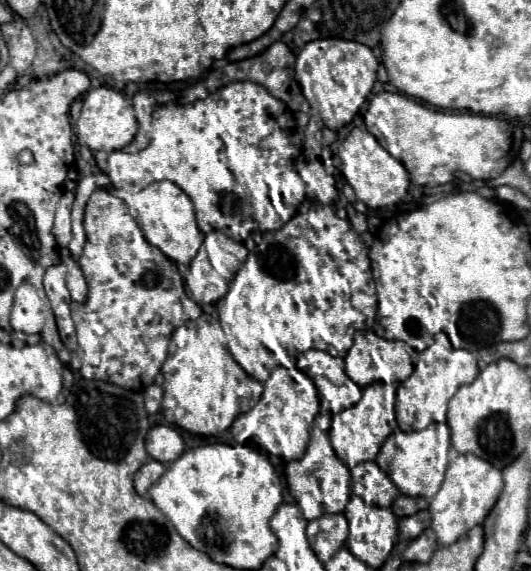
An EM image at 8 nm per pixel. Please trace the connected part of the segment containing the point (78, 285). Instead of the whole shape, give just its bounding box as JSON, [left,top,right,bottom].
[63,250,87,304]

